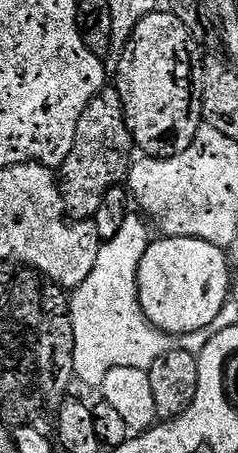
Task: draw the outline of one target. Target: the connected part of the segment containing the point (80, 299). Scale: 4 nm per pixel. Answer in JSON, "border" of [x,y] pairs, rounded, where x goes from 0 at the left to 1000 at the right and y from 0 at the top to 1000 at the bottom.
{"border":[[[546,468],[529,477],[529,486],[513,486],[513,506],[479,519],[479,530],[424,541],[412,574],[395,583],[395,600],[378,600],[378,609],[361,609],[353,625],[319,634],[294,658],[311,724],[315,832],[387,857],[416,857],[437,845],[445,821],[462,821],[479,812],[626,817],[651,795],[664,795],[664,786],[681,786],[731,764],[727,748],[689,731],[655,726],[605,695],[601,680],[588,678],[580,600],[597,583],[597,565],[613,565],[613,547],[630,532],[626,501],[613,490],[613,501],[605,501],[601,488],[609,490],[609,483],[571,468]]]}

